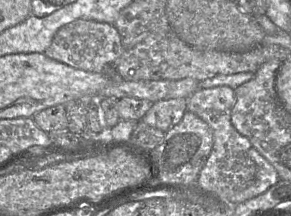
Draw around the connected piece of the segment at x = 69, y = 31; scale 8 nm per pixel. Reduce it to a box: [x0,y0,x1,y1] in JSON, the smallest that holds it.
[44,19,121,73]

